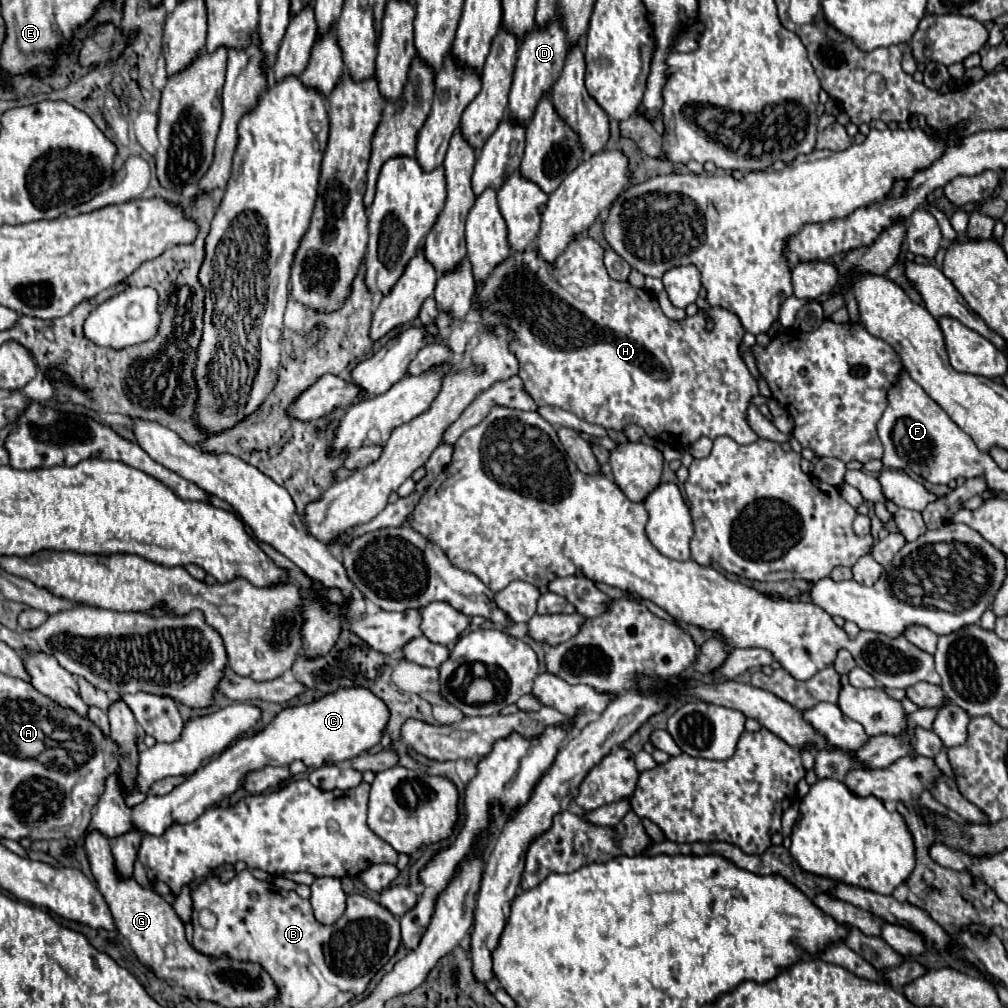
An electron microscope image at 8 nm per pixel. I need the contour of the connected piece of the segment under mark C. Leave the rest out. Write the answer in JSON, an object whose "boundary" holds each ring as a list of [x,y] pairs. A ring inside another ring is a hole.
{"boundary":[[[337,688],[335,692],[323,694],[309,704],[283,708],[261,732],[243,736],[233,742],[221,756],[207,766],[199,768],[191,778],[173,788],[165,796],[147,796],[145,802],[135,808],[127,808],[119,790],[117,774],[105,780],[105,790],[95,806],[89,830],[99,830],[107,838],[125,834],[127,830],[149,832],[161,836],[173,822],[187,824],[201,816],[209,806],[231,796],[241,784],[247,772],[265,766],[289,766],[293,760],[301,760],[307,768],[319,768],[323,764],[335,764],[353,760],[379,744],[383,730],[389,722],[389,708],[369,688]]]}

